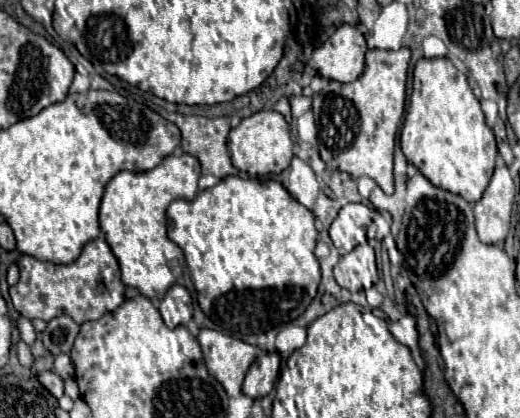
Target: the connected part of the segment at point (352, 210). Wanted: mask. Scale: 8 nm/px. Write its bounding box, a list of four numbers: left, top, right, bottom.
[329,203,371,251]

